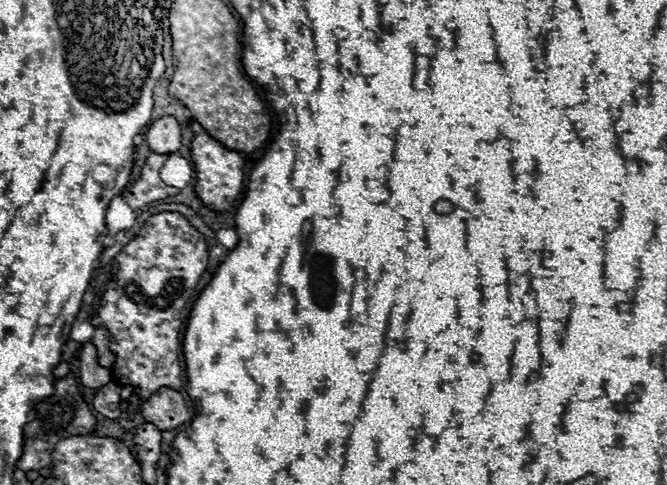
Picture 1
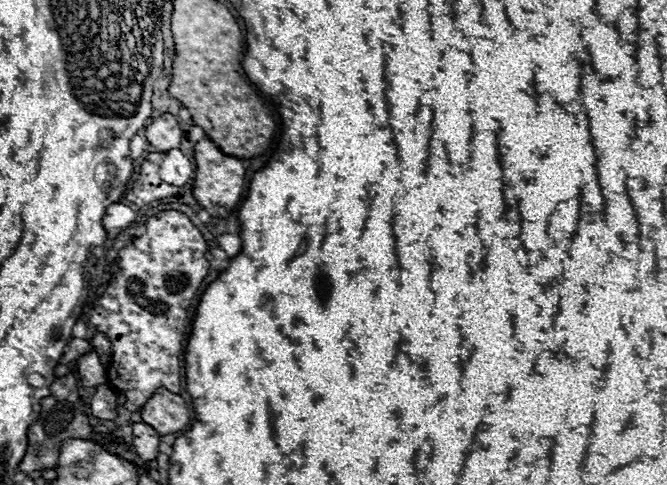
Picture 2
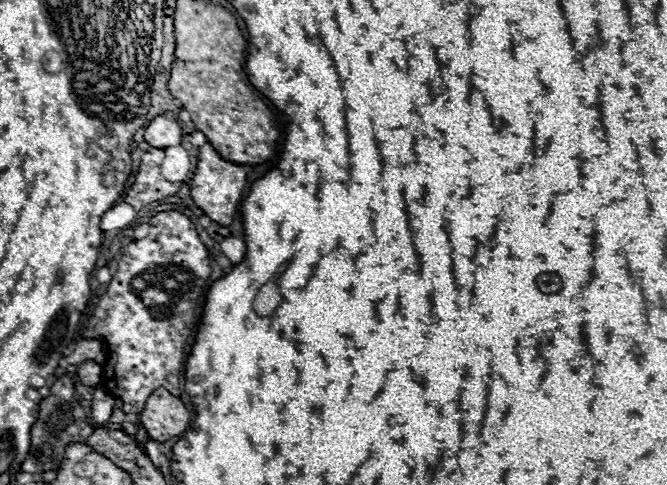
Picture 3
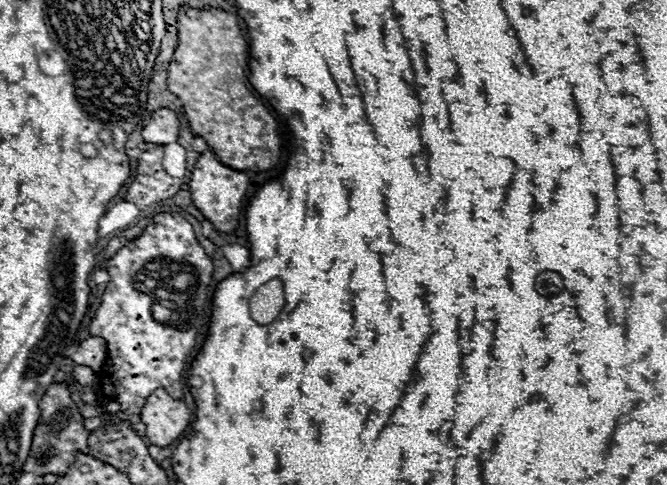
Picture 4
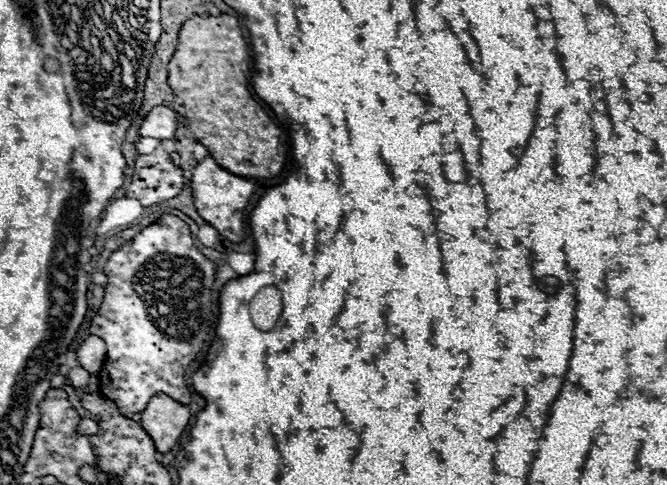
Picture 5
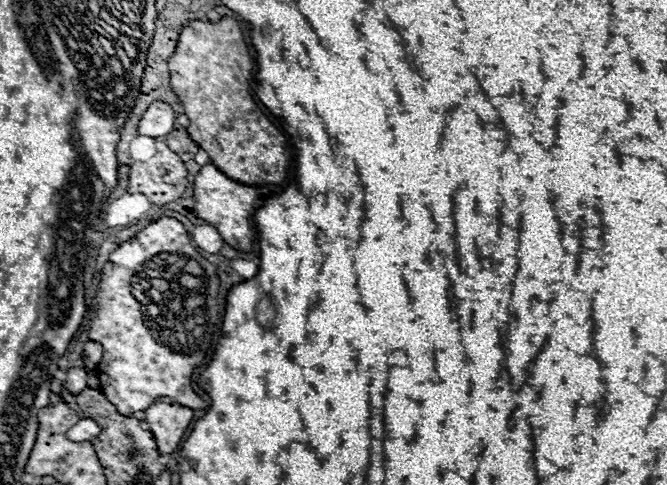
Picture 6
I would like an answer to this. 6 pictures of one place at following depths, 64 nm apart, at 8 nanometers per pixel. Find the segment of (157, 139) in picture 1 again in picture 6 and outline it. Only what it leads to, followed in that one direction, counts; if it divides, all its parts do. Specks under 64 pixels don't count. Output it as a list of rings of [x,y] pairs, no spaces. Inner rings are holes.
[[[164,102],[150,104],[138,124],[138,134],[150,138],[166,138],[174,130],[174,120],[176,114],[168,104]]]

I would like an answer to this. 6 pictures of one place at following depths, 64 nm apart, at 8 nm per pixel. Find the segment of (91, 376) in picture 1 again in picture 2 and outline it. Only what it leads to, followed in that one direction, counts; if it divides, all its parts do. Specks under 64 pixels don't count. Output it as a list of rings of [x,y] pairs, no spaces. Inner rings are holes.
[[[94,350],[86,352],[78,360],[78,374],[80,374],[80,382],[86,388],[96,388],[96,386],[106,382],[106,368],[100,364],[98,354]]]

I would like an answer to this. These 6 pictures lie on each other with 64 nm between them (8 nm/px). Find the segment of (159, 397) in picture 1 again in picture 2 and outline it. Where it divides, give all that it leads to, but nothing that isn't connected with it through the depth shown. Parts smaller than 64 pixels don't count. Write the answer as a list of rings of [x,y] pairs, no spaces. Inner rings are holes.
[[[158,388],[156,394],[142,406],[140,414],[142,422],[150,424],[160,436],[178,432],[190,422],[184,398],[166,388]]]

